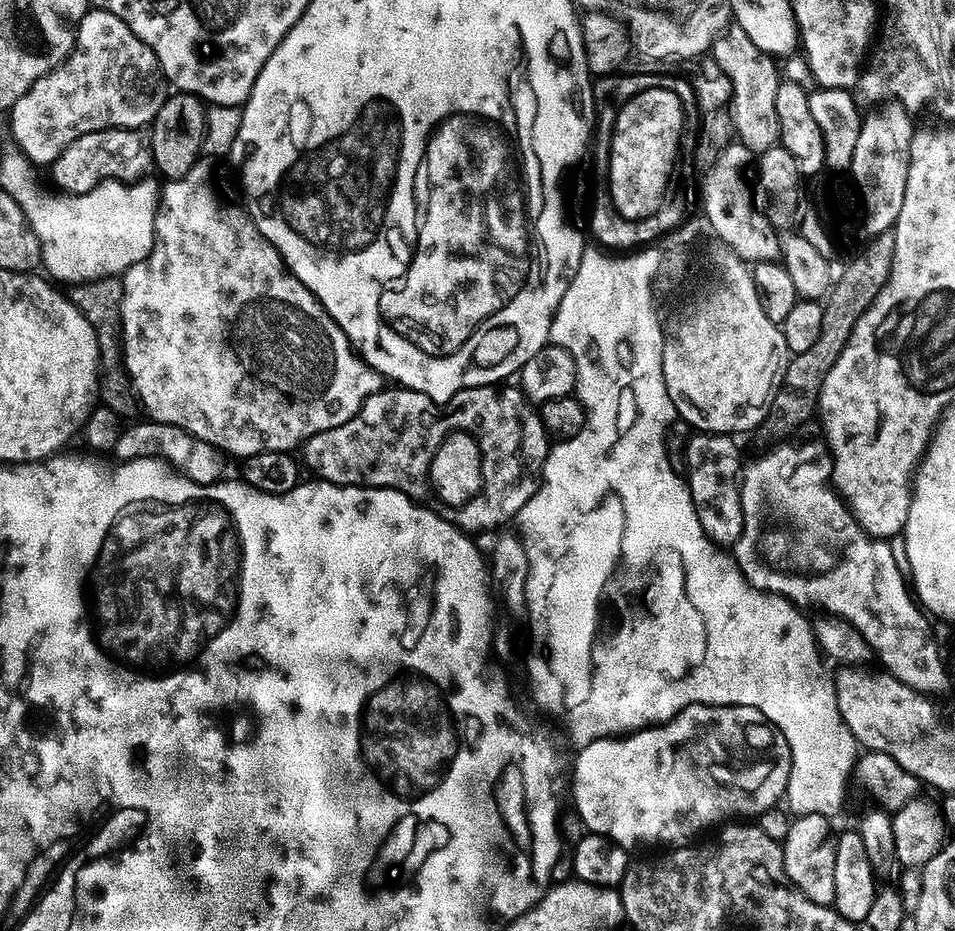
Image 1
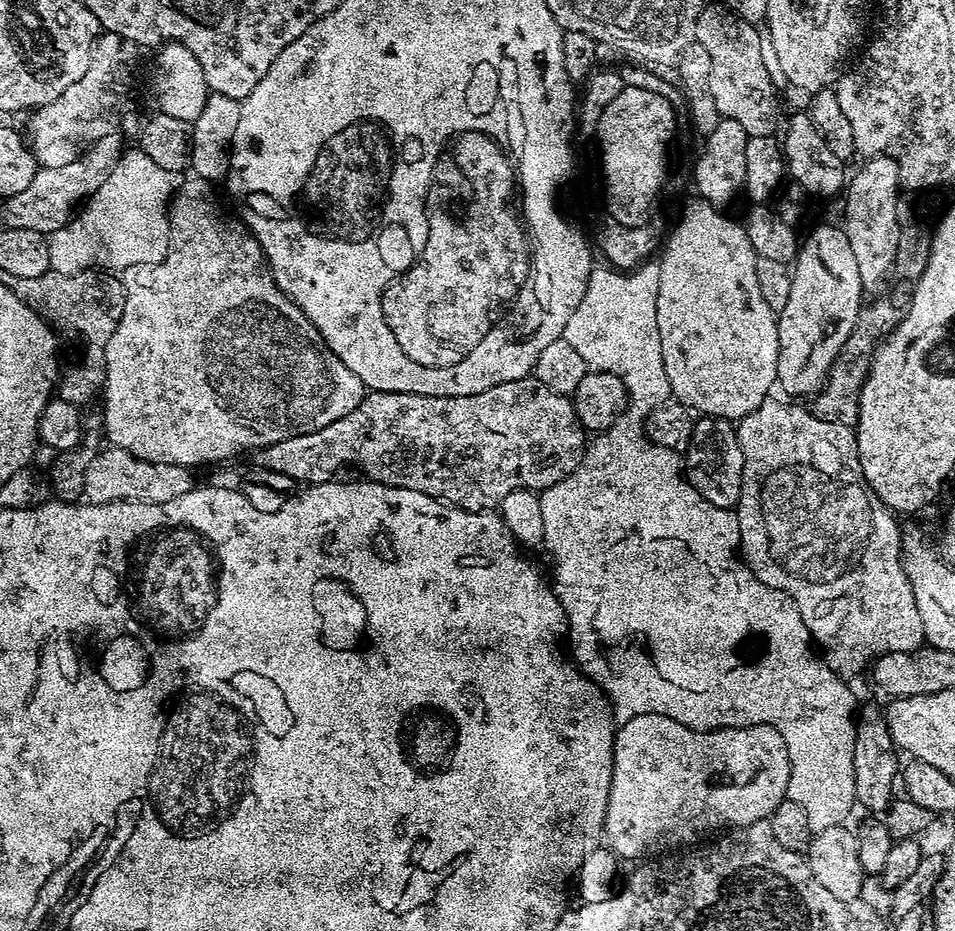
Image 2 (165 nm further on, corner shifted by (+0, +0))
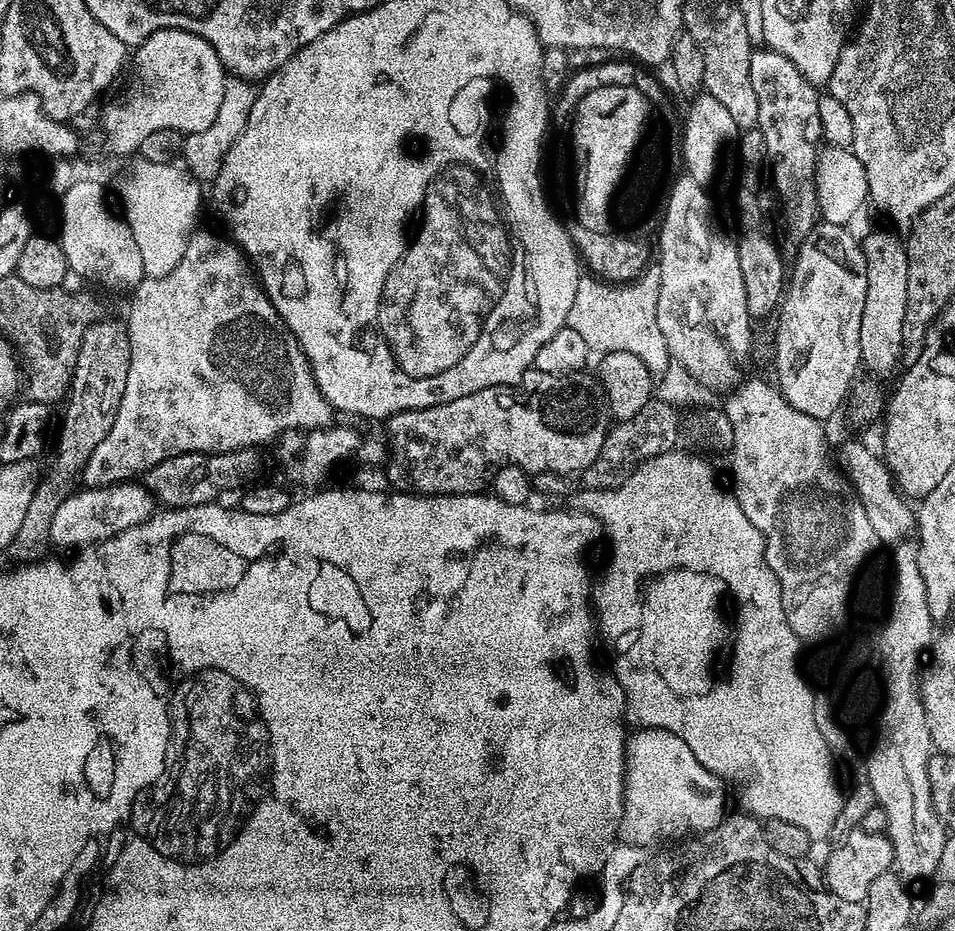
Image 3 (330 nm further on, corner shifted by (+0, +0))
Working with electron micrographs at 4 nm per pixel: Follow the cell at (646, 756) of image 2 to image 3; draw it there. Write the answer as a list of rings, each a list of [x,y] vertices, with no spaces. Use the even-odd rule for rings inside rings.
[[[640,726],[637,729],[626,740],[622,836],[632,844],[656,844],[659,840],[679,841],[689,834],[717,828],[726,819],[724,807],[728,804],[728,788],[724,785],[727,784],[725,777],[698,762],[698,758],[694,758],[694,750],[690,750],[690,746],[678,734],[662,728]]]

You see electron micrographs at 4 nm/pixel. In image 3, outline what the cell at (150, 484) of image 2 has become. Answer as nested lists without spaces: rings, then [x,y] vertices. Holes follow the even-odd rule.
[[[119,482],[103,487],[84,486],[72,493],[66,498],[66,502],[62,502],[62,506],[58,506],[58,514],[54,514],[54,522],[50,526],[50,534],[52,535],[52,544],[68,548],[71,544],[75,546],[94,546],[101,540],[108,540],[111,536],[116,536],[126,528],[132,528],[136,524],[150,519],[157,511],[158,501],[152,495],[152,491],[145,488],[140,482]]]

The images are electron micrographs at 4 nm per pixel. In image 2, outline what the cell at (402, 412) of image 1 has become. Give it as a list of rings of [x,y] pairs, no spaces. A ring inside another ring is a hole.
[[[525,378],[465,396],[369,391],[346,418],[338,418],[338,422],[330,422],[322,430],[298,434],[259,449],[258,464],[278,470],[278,474],[286,474],[304,486],[325,484],[339,473],[336,472],[339,468],[357,468],[361,477],[375,484],[418,490],[435,500],[442,500],[442,494],[450,494],[452,498],[456,494],[458,500],[464,492],[486,492],[486,498],[502,494],[503,499],[506,490],[512,491],[514,484],[519,488],[543,490],[562,482],[584,459],[585,451],[586,433],[578,422],[571,399],[542,386],[538,379]]]

